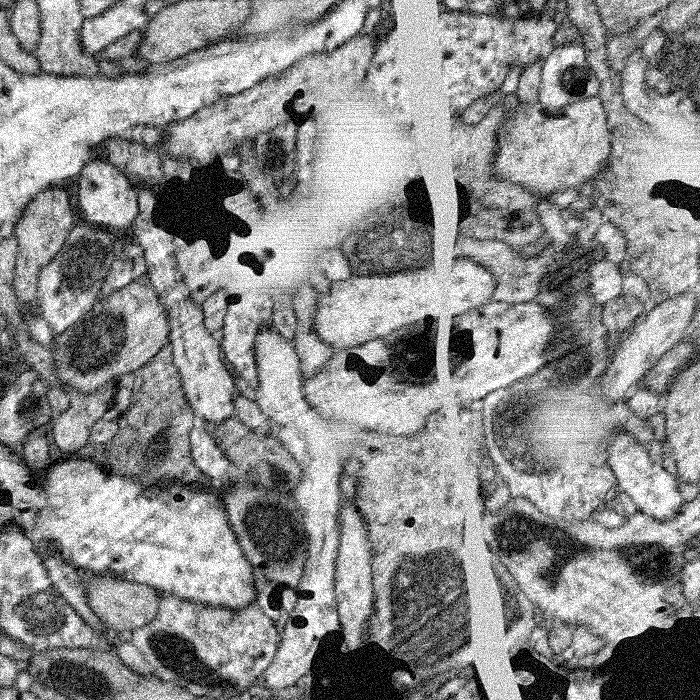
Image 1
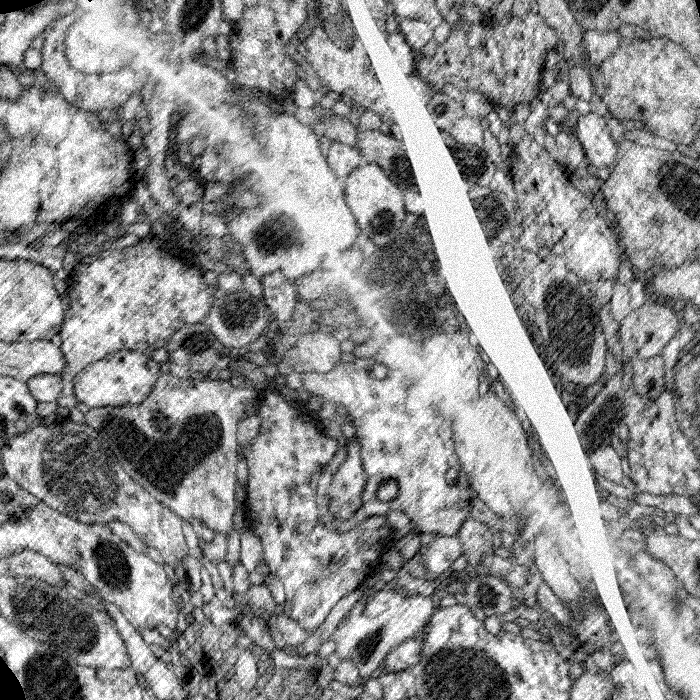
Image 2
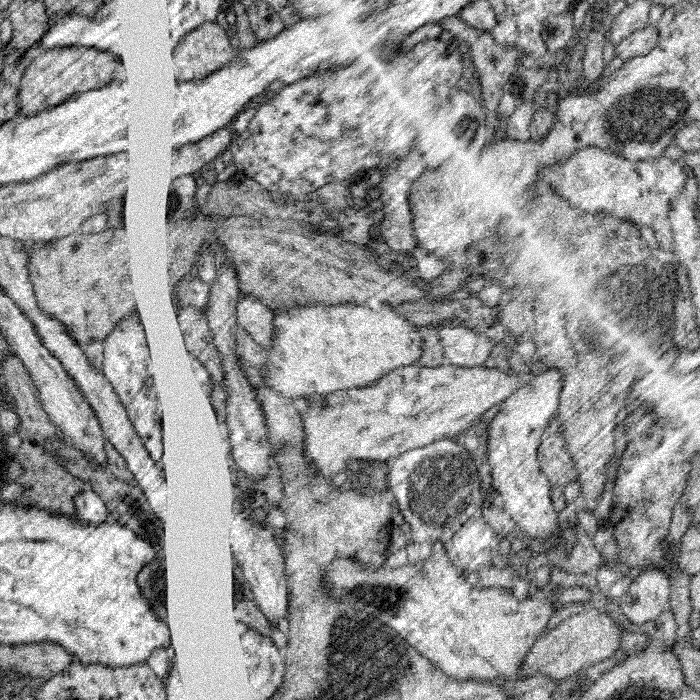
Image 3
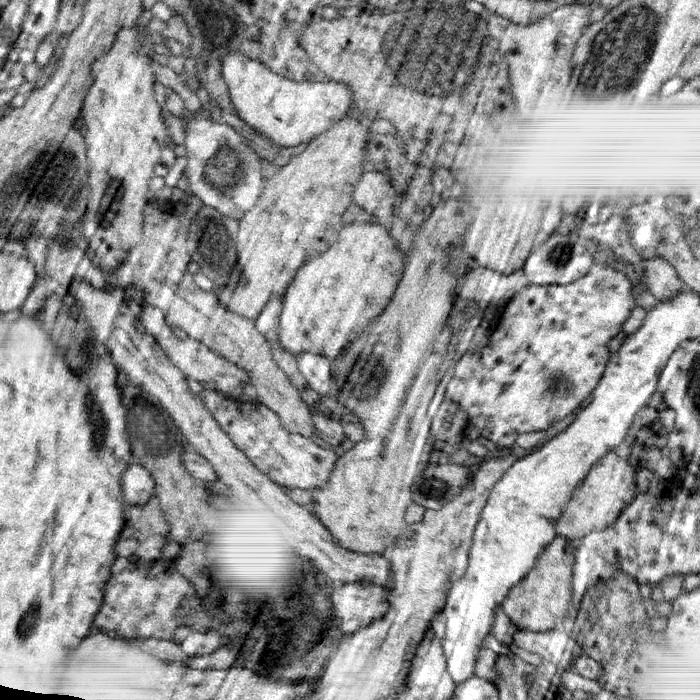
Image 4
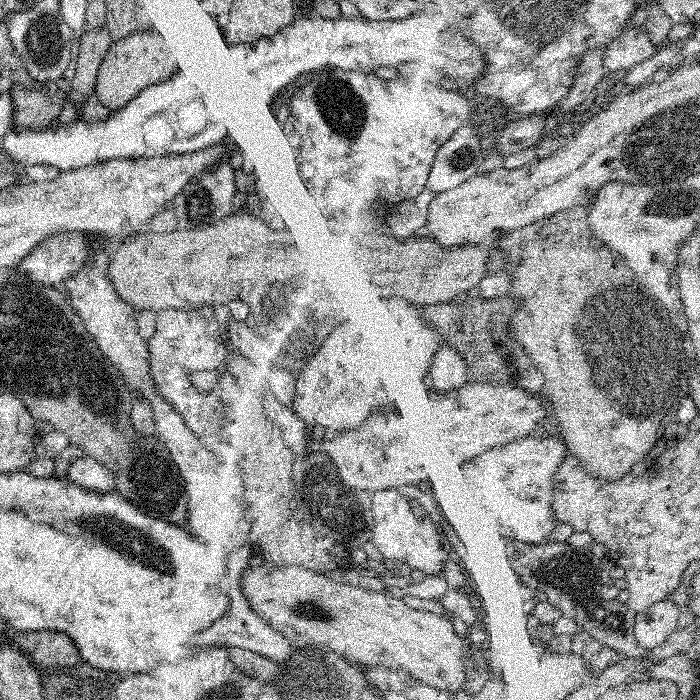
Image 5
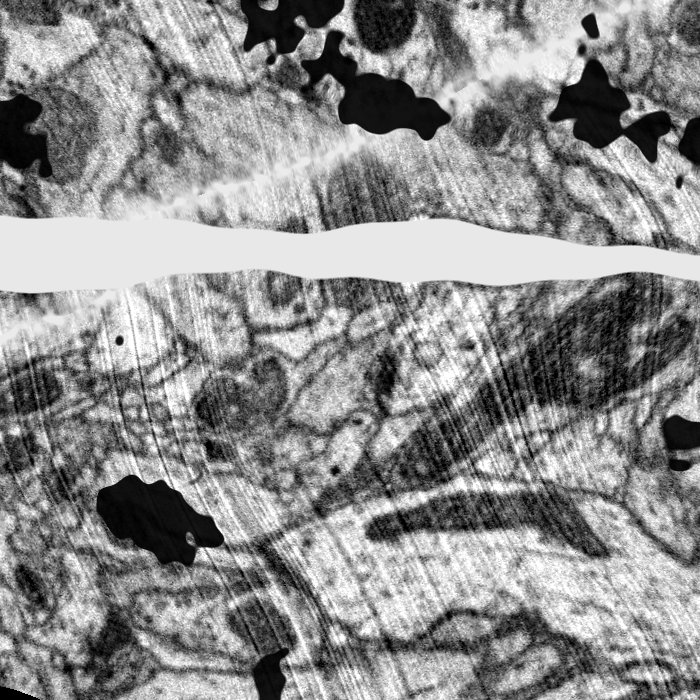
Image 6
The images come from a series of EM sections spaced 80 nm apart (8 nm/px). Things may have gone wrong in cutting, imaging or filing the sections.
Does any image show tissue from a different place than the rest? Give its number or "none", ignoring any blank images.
2

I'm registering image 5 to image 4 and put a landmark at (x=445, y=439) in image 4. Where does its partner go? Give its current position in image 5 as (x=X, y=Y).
(x=251, y=206)

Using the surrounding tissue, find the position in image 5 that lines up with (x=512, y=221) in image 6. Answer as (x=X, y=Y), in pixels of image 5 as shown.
(x=158, y=295)

